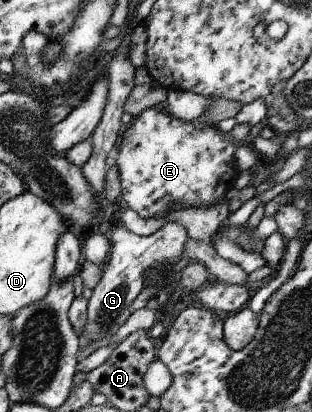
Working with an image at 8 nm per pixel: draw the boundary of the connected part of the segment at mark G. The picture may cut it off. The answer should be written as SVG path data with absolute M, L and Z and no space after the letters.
M170 220L164 223L153 235L141 237L126 229L124 225L114 228L108 234L111 250L103 267L98 284L92 289L92 295L87 300L87 319L81 332L82 348L96 341L104 339L115 340L120 327L134 312L134 299L140 294L144 285L144 270L174 260L181 256L184 242L187 240L187 230L179 222Z

